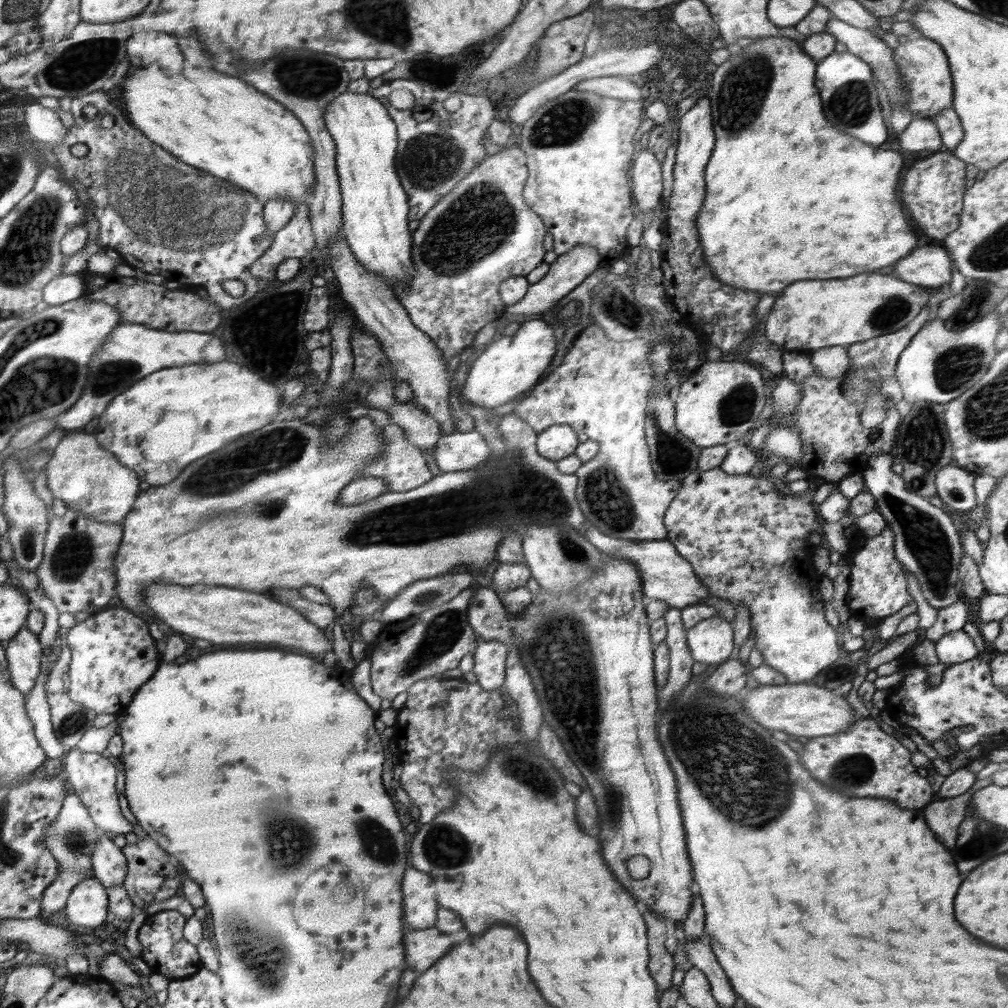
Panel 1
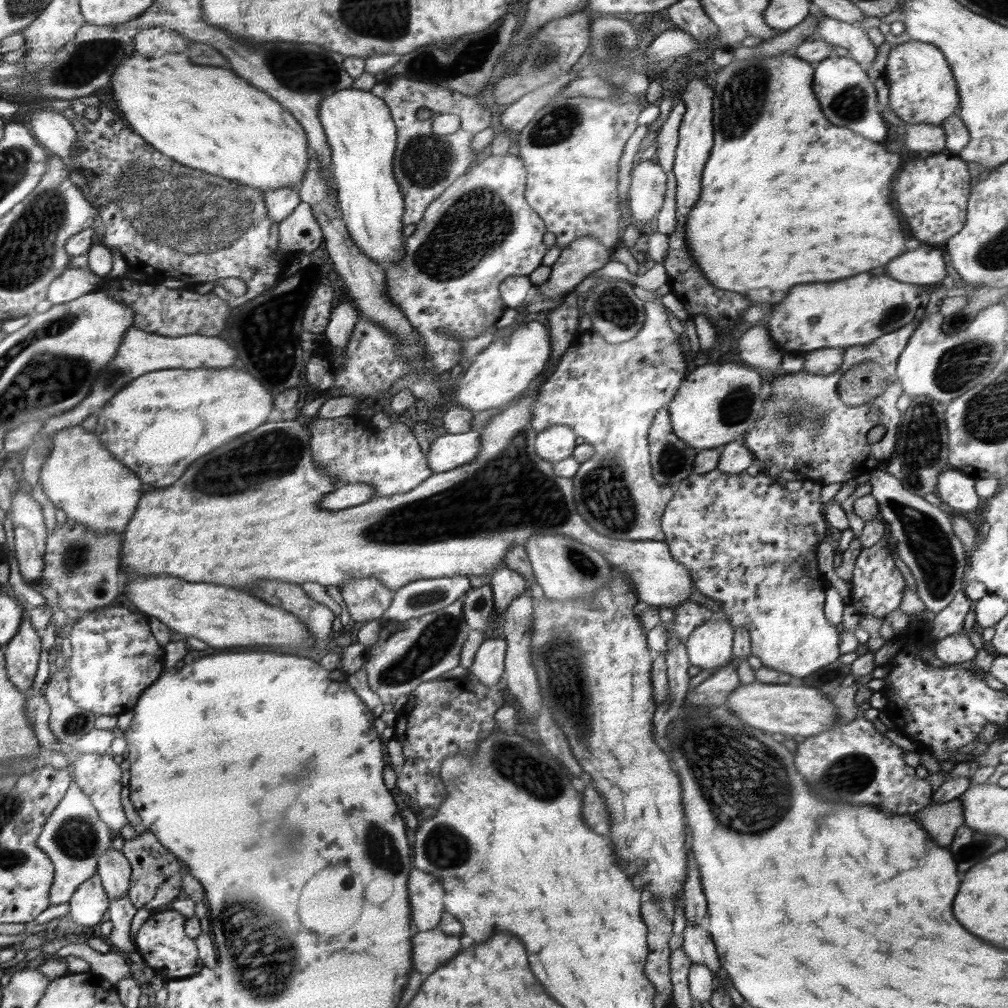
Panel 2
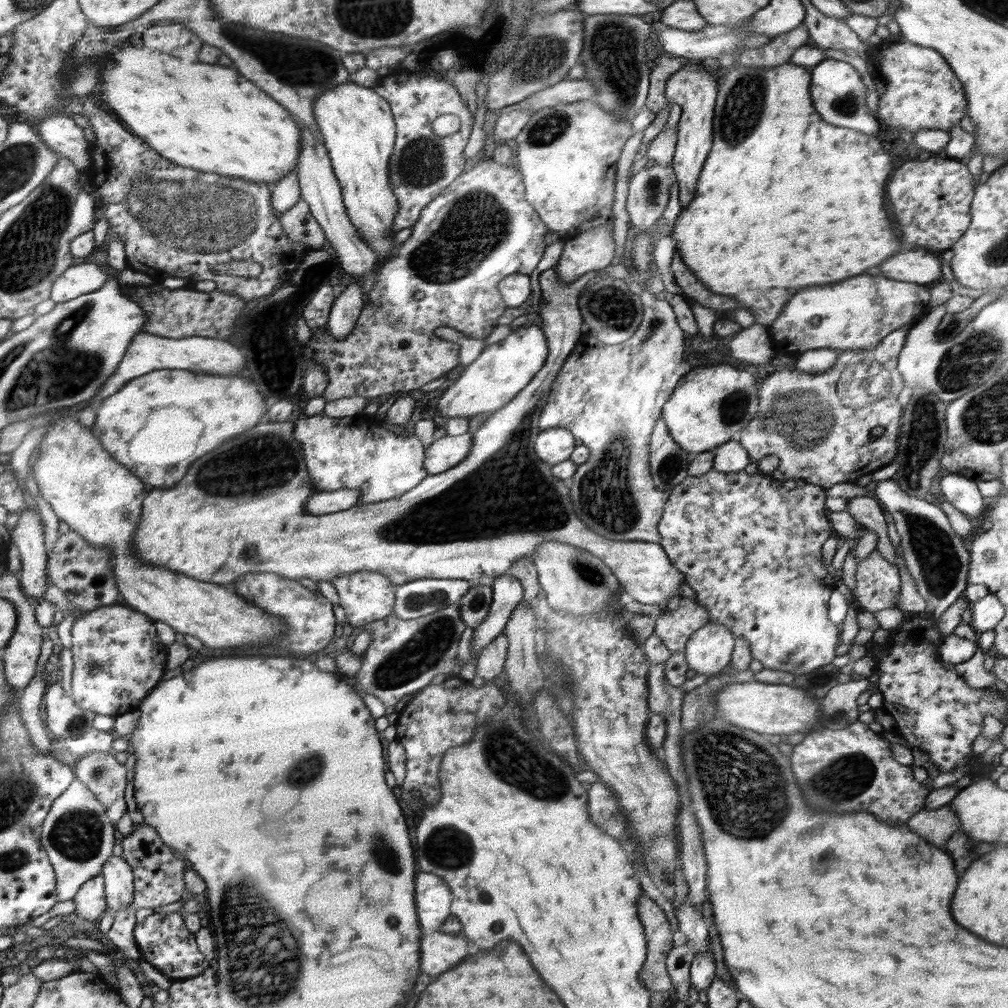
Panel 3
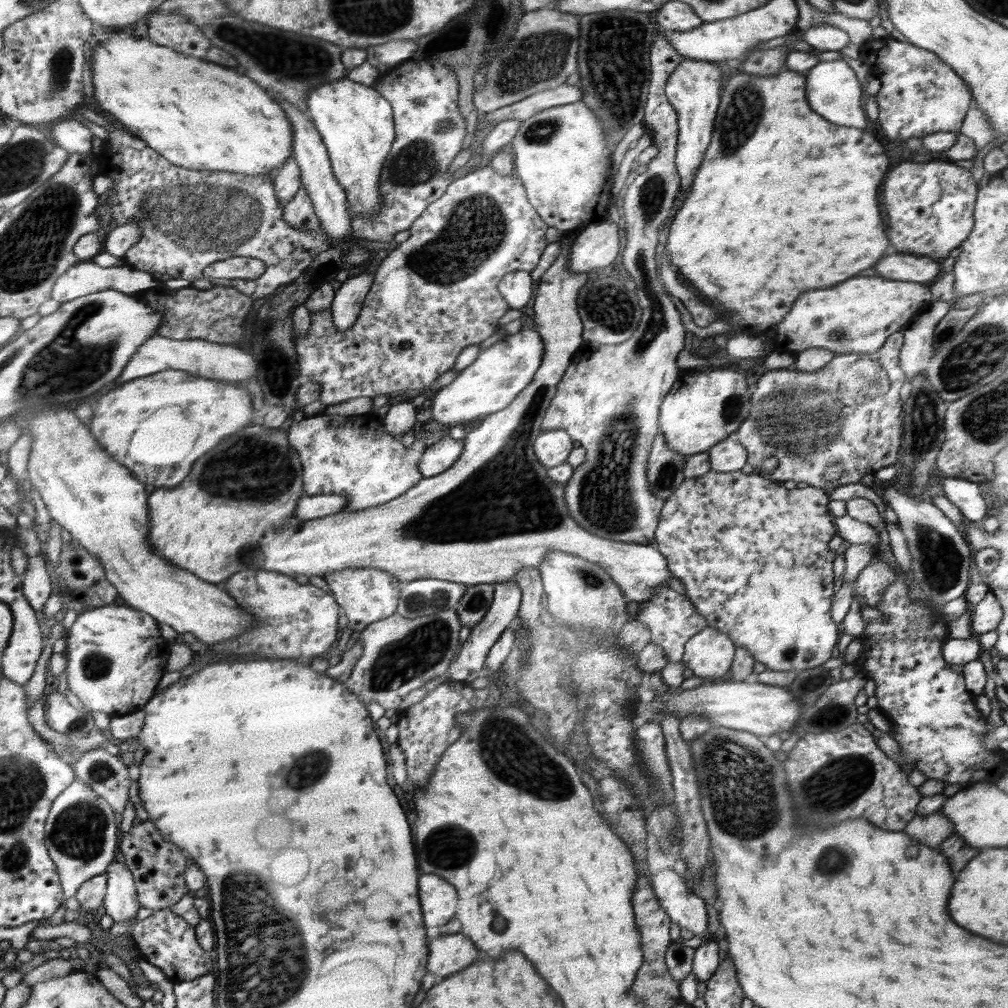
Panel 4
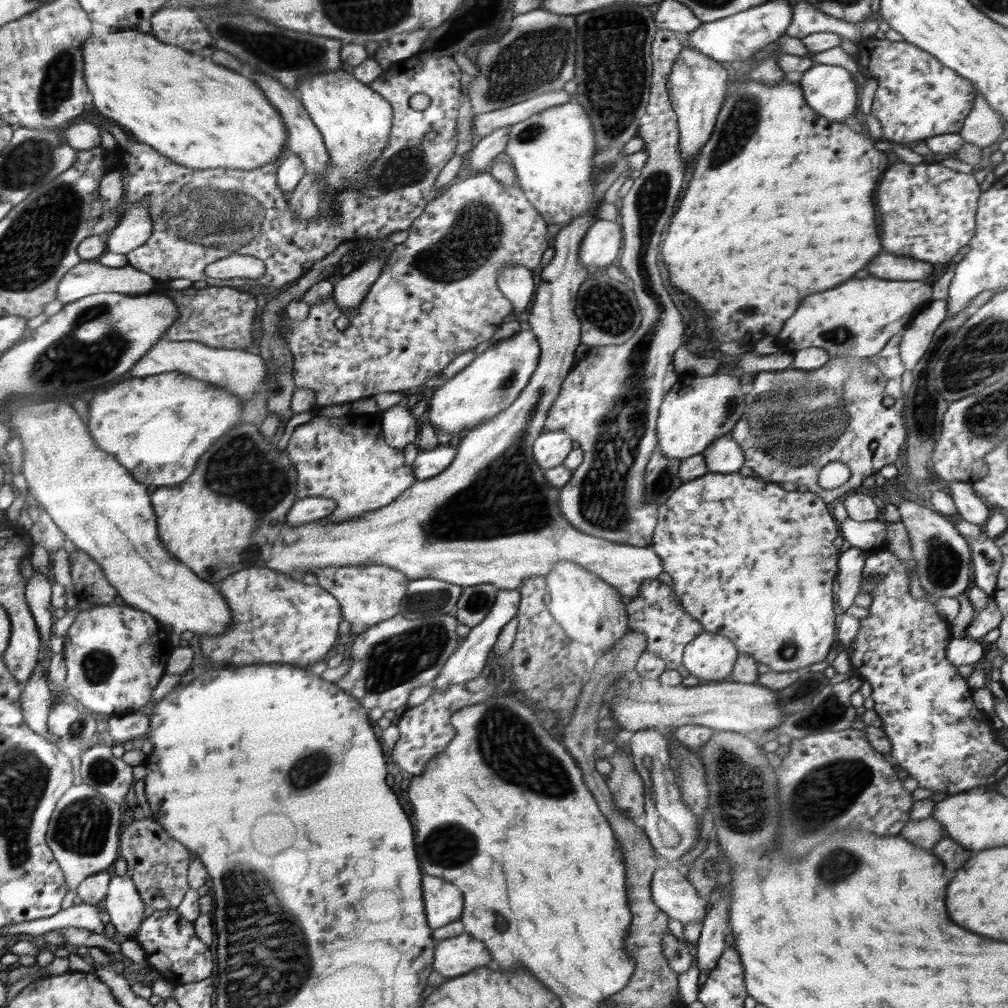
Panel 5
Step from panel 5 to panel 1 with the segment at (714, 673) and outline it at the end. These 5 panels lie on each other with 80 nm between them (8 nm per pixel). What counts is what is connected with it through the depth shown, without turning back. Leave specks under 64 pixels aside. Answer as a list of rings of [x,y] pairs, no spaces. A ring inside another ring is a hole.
[[[723,616],[702,620],[687,630],[687,643],[696,662],[719,665],[733,656],[733,626]]]

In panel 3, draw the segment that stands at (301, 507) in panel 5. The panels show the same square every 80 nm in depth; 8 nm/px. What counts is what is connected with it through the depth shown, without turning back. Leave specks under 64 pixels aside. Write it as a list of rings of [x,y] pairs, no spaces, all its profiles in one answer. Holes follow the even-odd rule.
[[[354,489],[318,492],[307,500],[306,511],[314,516],[322,516],[323,514],[348,510],[358,504],[360,493]]]

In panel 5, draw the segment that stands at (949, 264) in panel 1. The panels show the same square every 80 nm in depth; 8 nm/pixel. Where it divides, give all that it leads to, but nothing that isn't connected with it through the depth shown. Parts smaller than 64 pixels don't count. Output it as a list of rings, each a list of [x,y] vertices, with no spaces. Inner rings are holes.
[[[878,254],[866,268],[872,276],[886,280],[923,280],[932,274],[934,265],[923,260],[898,258],[892,254]]]

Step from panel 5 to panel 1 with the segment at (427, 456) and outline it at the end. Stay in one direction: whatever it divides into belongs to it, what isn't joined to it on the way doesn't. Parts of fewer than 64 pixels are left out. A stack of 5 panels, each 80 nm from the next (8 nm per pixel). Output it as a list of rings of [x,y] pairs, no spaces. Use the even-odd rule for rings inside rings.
[[[475,429],[470,432],[456,431],[442,434],[434,450],[434,460],[442,472],[456,472],[476,468],[487,461],[492,453],[480,432]]]

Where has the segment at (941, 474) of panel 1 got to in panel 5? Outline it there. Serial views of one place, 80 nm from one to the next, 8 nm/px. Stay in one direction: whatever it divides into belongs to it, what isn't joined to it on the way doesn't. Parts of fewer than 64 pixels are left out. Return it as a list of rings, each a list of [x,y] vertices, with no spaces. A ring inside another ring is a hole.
[[[952,481],[949,484],[948,494],[954,499],[957,512],[964,520],[982,527],[985,526],[990,516],[990,510],[984,505],[980,496],[976,495],[972,484]]]

